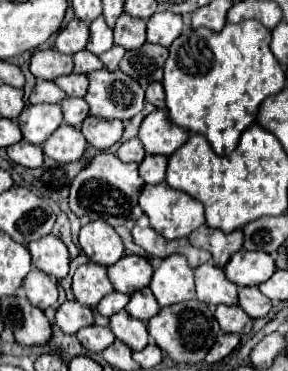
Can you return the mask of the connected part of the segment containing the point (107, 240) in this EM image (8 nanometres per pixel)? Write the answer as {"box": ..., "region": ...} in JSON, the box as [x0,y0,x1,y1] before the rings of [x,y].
{"box":[80,222,124,266],"region":[[[88,222],[80,228],[80,246],[86,256],[102,266],[112,266],[124,256],[124,244],[116,230],[102,222]]]}

